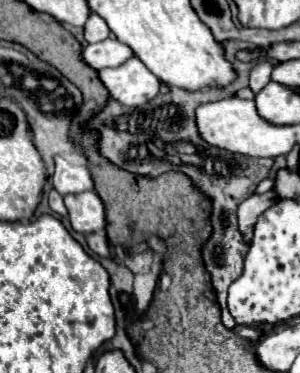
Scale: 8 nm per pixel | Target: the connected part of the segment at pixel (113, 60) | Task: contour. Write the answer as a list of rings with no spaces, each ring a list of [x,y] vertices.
[[[108,38],[108,40],[102,40],[98,44],[88,44],[82,50],[82,56],[84,56],[88,66],[92,66],[94,70],[102,70],[108,66],[116,68],[116,66],[124,64],[128,58],[134,56],[134,52],[130,46],[122,44],[120,40]]]

